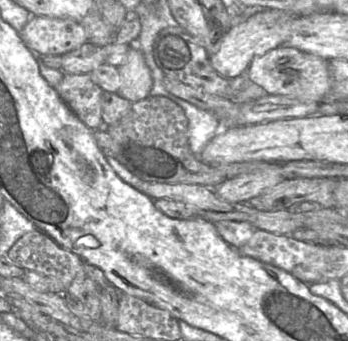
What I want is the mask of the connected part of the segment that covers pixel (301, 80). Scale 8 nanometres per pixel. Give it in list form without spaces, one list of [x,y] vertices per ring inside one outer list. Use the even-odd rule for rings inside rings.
[[[286,45],[255,57],[248,70],[250,80],[270,95],[283,95],[303,102],[320,102],[331,90],[329,62],[316,55]]]

